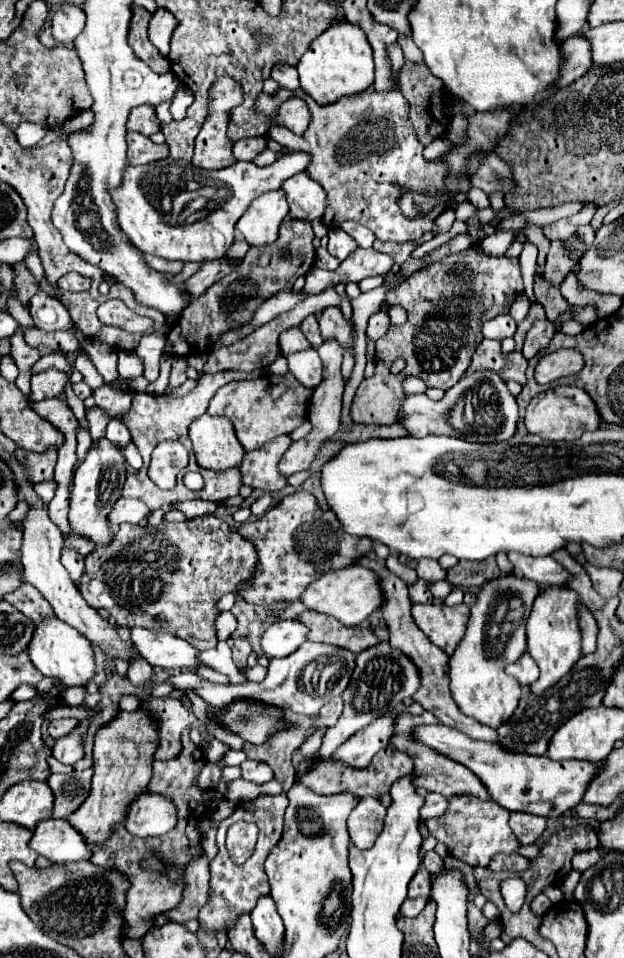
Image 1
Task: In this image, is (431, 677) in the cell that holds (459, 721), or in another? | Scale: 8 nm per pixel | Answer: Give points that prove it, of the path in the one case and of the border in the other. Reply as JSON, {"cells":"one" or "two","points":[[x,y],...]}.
{"cells":"one","points":[[438,701]]}

